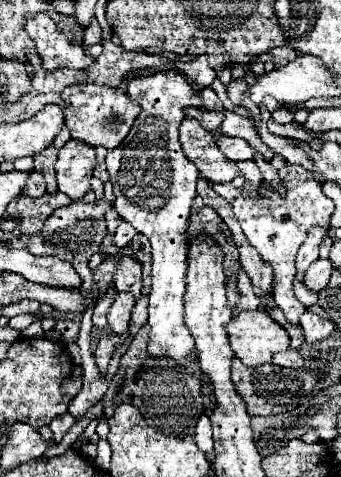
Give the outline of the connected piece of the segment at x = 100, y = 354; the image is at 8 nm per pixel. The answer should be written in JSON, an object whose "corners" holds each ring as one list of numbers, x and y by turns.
{"corners":[[103,335,97,343,97,349,95,349,95,361,97,361,97,367,101,373,107,373,107,365,109,365,109,359,111,355,115,353,115,349,119,345,123,345,127,337,125,335]]}

